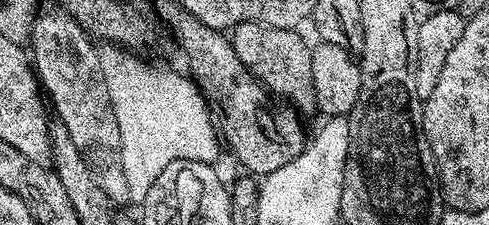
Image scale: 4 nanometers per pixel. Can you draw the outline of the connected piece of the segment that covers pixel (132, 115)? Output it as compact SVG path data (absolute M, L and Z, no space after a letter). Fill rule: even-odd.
M109 44L104 49L100 51L103 80L107 80L107 92L111 96L111 108L115 108L115 120L119 120L123 176L127 176L129 202L144 203L151 184L155 184L157 171L175 160L216 163L221 150L223 154L223 142L213 115L209 113L205 97L201 95L193 79L182 71L181 75L177 70L164 70L161 66L152 66L136 53L126 52L116 45Z

